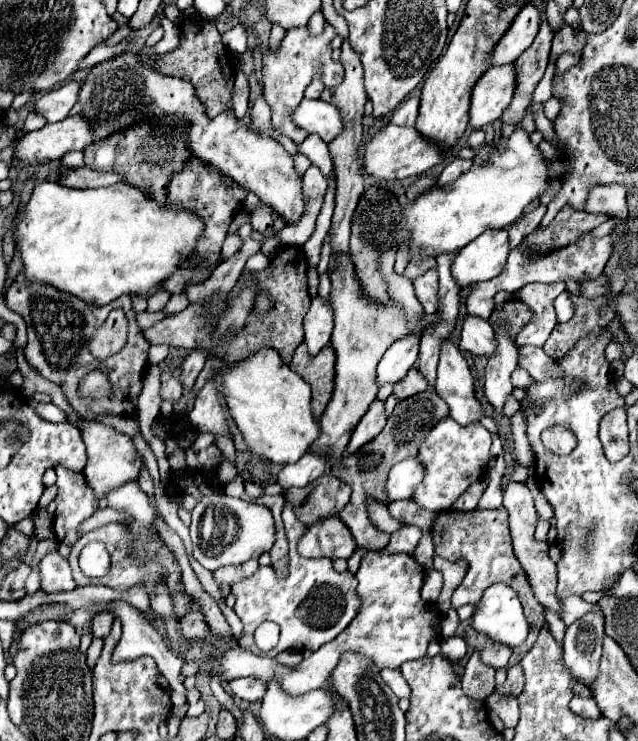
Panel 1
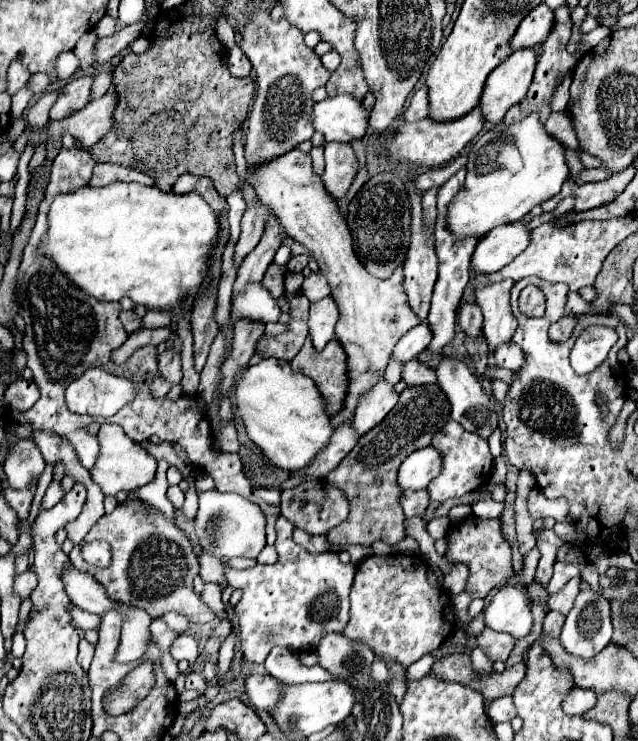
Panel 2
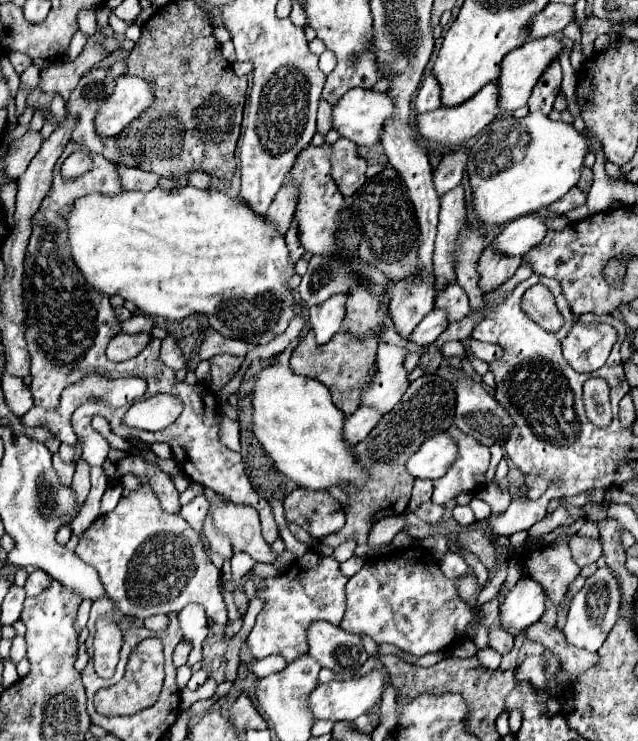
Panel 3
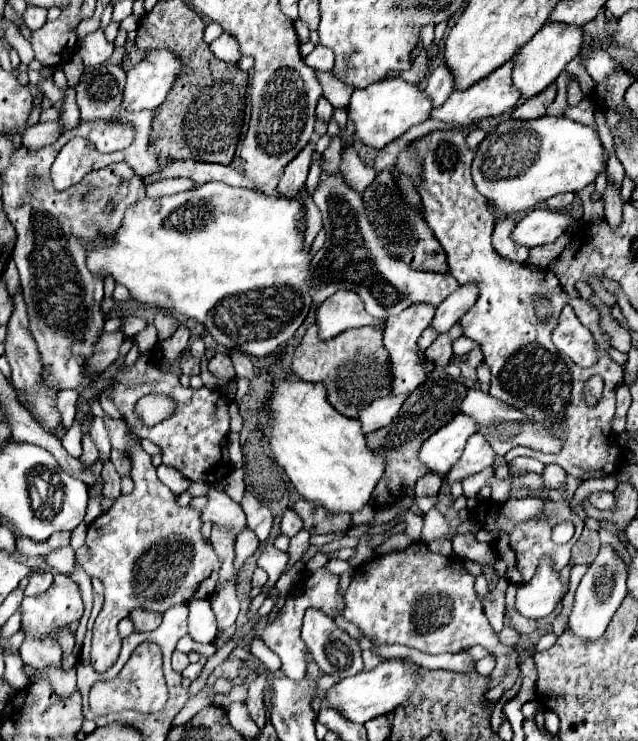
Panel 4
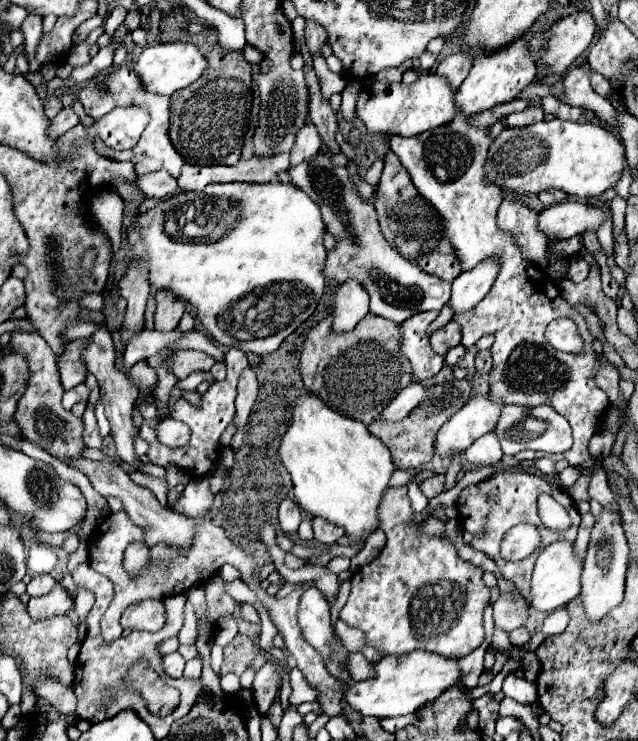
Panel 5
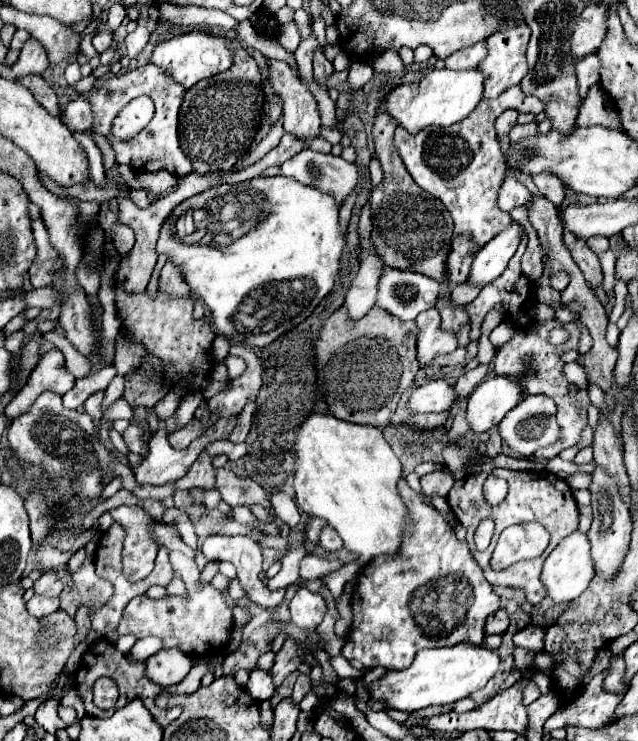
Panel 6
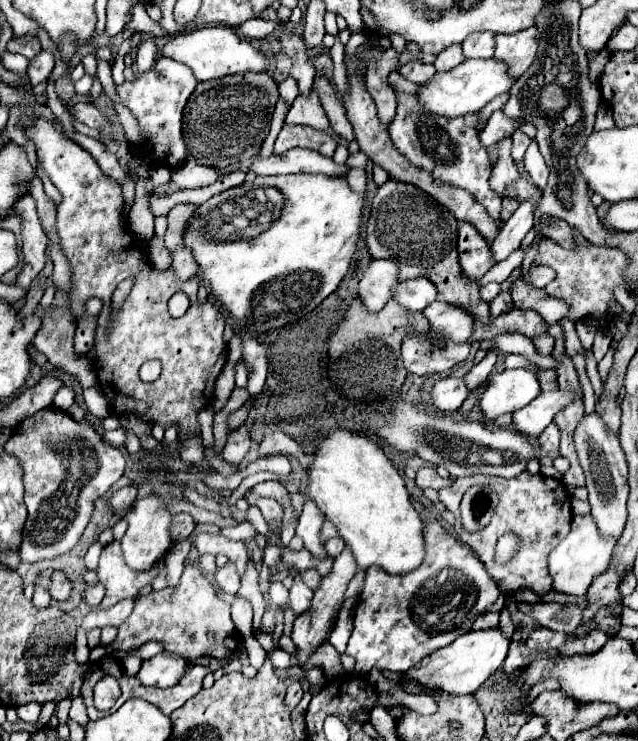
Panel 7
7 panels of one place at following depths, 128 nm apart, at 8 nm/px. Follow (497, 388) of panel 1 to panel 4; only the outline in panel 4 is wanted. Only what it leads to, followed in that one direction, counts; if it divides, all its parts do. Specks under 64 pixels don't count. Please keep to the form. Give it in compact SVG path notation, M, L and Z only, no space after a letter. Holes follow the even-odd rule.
M512 218L498 220L494 234L492 234L492 246L494 246L496 254L500 254L502 258L524 264L524 260L528 258L528 248L522 248L510 240L510 232L514 226L516 226L516 220L512 220Z

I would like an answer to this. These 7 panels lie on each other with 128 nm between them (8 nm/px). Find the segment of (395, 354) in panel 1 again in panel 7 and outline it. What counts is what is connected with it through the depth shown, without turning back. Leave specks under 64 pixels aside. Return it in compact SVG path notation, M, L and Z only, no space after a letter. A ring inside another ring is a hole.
M526 200L518 206L518 210L512 214L512 218L508 222L504 222L504 226L496 234L494 242L490 244L492 260L496 264L506 260L512 252L516 252L520 248L520 242L534 226L534 208L536 206L530 200Z

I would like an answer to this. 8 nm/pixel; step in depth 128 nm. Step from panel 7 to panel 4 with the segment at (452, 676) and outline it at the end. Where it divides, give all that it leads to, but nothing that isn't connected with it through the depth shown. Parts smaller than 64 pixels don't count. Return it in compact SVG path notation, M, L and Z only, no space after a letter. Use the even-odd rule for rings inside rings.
M392 658L386 660L382 664L378 664L374 670L370 672L360 672L356 676L350 678L342 678L338 684L334 684L328 692L326 692L326 700L332 708L336 708L346 720L350 722L366 722L372 720L376 716L388 714L394 708L398 708L404 700L408 700L410 692L416 688L418 684L418 674L412 674L406 666L408 660L400 660L400 658Z

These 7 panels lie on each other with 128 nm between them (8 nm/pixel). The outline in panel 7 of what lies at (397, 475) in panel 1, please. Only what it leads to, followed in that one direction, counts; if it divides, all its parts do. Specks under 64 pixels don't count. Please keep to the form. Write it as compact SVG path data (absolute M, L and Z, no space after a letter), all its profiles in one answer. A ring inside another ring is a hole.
M526 368L504 370L492 374L482 394L478 396L478 408L484 414L484 422L494 422L502 414L512 414L524 408L532 398L540 394L540 384L534 372Z

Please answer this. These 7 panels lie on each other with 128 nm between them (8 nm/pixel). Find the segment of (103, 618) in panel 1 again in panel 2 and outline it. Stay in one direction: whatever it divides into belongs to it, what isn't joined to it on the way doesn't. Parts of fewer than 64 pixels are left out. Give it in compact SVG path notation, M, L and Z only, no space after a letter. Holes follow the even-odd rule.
M72 608L72 622L82 630L98 630L98 626L100 626L100 618L98 616L82 612L80 608ZM26 622L18 626L16 634L12 637L12 656L14 658L22 658L22 654L24 654L26 649L26 639L23 634L24 626L26 626Z

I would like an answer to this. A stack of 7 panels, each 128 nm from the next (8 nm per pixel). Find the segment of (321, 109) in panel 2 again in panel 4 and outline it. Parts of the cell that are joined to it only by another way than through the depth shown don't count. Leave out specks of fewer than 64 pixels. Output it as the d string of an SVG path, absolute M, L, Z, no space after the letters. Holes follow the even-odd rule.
M400 78L392 80L380 80L376 84L370 84L368 88L356 88L350 96L348 104L348 116L354 122L354 130L358 140L362 140L370 148L384 148L398 136L402 136L408 128L424 122L430 118L432 104L426 98L426 94L416 86L408 84Z

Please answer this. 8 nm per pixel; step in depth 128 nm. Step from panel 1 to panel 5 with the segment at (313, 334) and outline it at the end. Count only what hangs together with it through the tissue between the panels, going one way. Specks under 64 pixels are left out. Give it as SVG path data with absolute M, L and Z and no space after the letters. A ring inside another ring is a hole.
M348 280L336 288L332 330L348 332L368 314L368 292L354 280Z

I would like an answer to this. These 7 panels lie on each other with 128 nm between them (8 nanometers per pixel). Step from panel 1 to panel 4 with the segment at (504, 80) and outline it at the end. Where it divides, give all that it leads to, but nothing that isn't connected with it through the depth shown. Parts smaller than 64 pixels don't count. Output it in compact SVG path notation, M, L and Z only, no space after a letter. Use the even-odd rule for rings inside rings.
M544 24L536 36L524 44L524 48L518 50L514 58L514 70L512 70L512 82L520 92L522 100L528 100L542 92L546 86L550 86L560 72L566 68L566 64L578 56L582 48L582 28L580 26L568 26L568 24Z

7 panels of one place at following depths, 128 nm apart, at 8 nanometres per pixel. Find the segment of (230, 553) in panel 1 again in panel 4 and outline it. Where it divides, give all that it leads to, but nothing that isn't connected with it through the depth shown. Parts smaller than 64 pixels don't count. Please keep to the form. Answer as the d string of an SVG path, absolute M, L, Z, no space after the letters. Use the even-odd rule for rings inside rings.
M272 544L260 550L258 566L260 566L262 570L266 570L266 574L268 574L268 582L270 582L272 586L276 584L276 580L278 580L278 578L280 578L280 574L284 572L286 564L288 564L288 554L286 554L286 552L276 550ZM278 568L280 568L282 572L278 572Z

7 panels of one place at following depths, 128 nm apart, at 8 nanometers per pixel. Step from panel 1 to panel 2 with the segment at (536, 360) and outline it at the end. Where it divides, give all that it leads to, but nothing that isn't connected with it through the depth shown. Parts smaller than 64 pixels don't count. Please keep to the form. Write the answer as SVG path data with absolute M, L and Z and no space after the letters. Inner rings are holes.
M508 342L508 344L502 344L496 354L494 354L496 362L502 366L502 368L510 368L510 370L520 370L524 366L524 352L518 344L514 342Z

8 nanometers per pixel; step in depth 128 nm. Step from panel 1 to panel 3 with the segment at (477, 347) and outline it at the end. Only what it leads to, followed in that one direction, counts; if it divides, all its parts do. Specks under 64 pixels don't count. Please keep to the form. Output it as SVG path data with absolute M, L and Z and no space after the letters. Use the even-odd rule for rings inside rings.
M450 284L442 292L438 292L436 308L444 308L448 312L450 322L458 322L470 314L468 296L458 284Z

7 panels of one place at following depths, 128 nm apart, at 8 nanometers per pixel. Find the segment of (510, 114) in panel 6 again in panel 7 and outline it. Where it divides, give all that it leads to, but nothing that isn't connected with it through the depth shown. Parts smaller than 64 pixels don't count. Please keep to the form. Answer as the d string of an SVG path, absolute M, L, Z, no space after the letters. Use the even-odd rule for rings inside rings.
M498 110L498 112L494 112L494 114L490 116L490 120L486 122L484 130L480 132L480 142L482 142L486 148L490 148L490 146L494 146L496 142L500 142L502 138L512 136L512 132L518 130L520 124L522 124L520 120L514 120L514 118L510 118L510 116L504 116L504 112Z

